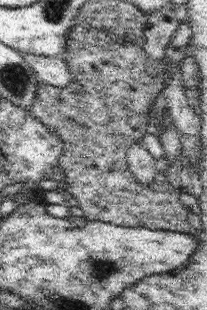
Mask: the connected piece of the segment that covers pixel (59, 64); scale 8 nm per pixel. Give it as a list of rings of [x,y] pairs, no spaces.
[[[30,55],[23,56],[46,87],[66,88],[74,83],[73,71],[61,56],[46,59]]]

